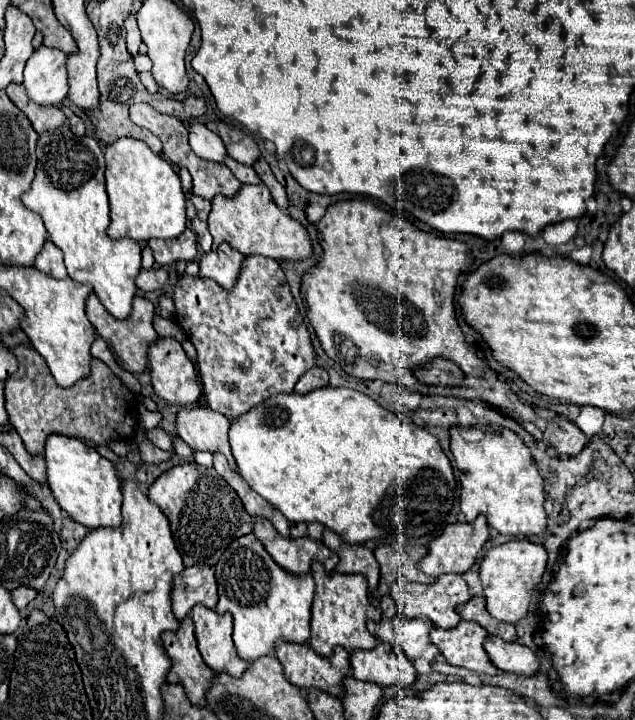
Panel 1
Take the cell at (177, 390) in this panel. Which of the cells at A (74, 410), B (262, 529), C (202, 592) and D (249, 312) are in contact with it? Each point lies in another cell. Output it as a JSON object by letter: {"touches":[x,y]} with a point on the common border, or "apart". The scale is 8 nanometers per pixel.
{"A":"apart","B":"apart","C":"apart","D":{"touches":[199,380]}}

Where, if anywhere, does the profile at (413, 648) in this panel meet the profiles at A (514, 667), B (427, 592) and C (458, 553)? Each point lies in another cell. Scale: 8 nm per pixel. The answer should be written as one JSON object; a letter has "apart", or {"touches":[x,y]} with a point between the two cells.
{"A":"apart","B":{"touches":[417,616]},"C":"apart"}

